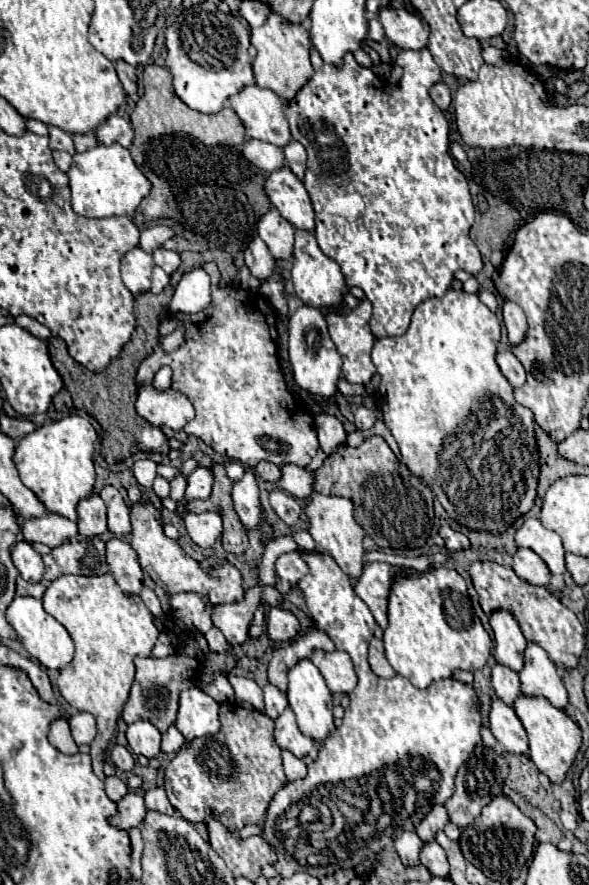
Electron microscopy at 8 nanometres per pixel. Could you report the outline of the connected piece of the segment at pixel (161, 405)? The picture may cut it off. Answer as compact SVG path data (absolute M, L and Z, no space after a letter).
M145 385L139 389L137 397L137 413L145 417L155 427L169 427L173 431L183 429L195 415L191 401L175 389L159 391L153 385Z

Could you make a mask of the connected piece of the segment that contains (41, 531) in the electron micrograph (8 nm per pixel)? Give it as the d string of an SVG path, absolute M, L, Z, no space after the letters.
M47 513L45 517L27 519L23 525L23 537L31 543L45 543L51 549L77 537L77 523L61 517L57 513Z

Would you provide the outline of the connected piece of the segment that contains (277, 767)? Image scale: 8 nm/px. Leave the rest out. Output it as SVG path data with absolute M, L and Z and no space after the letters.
M223 703L219 707L221 729L211 737L197 737L177 751L165 769L165 791L171 805L191 823L207 823L207 815L215 815L231 831L240 831L244 826L255 824L265 817L273 795L287 783L281 765L281 749L271 739L275 723L265 713L243 709L235 703Z

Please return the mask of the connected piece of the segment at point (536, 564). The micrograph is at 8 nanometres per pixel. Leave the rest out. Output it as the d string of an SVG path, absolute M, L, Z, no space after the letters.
M517 549L517 553L513 555L513 571L531 585L547 587L551 581L551 573L545 561L531 549Z

